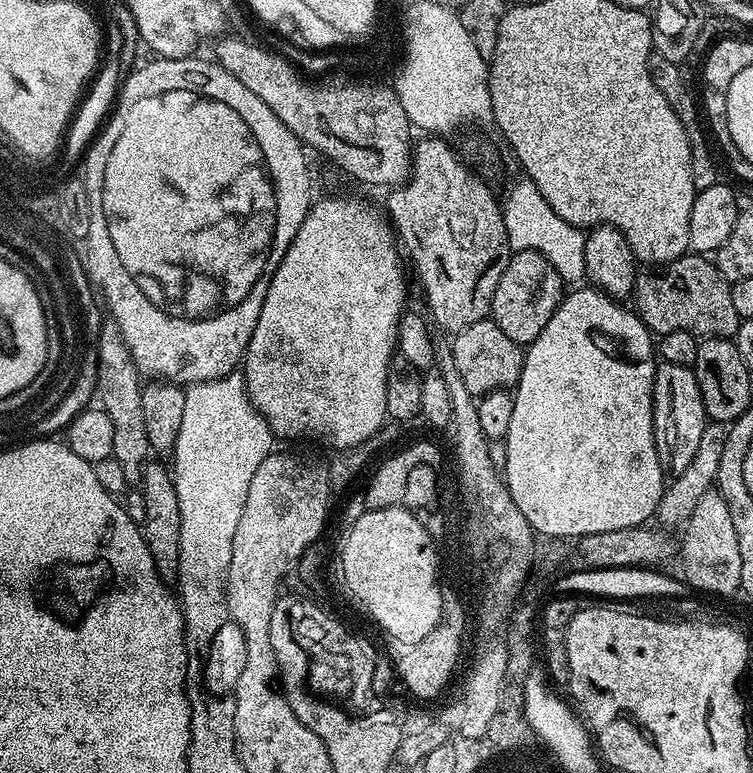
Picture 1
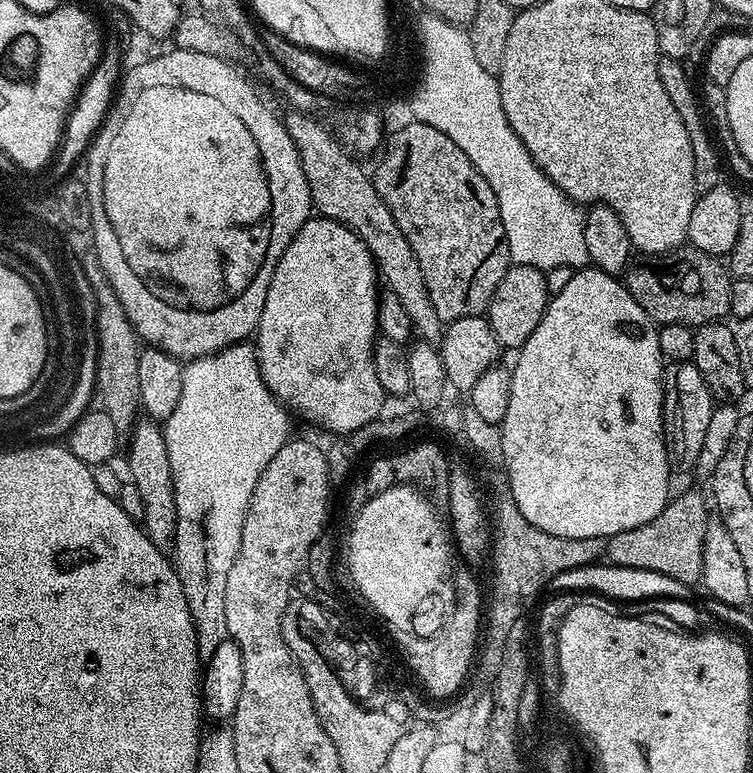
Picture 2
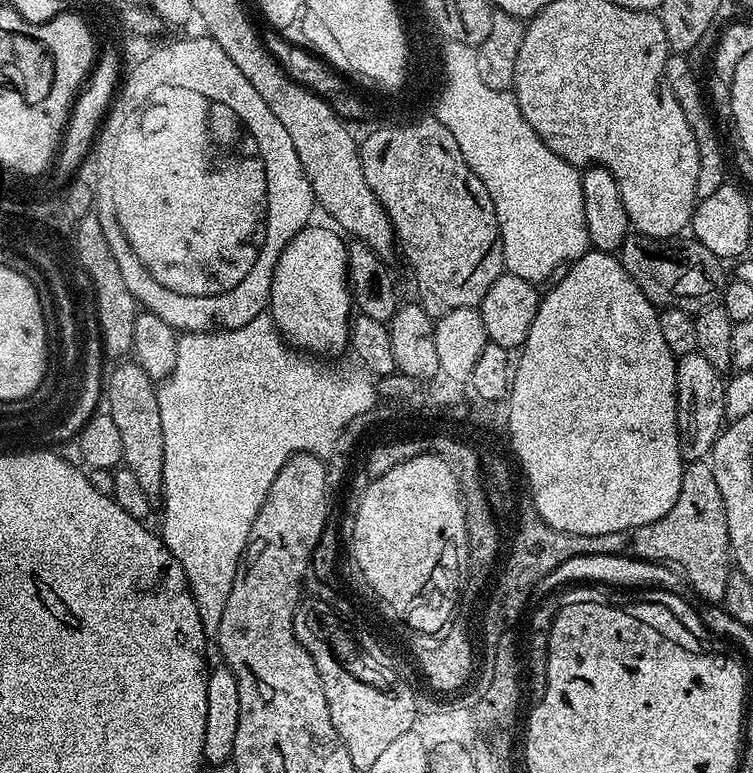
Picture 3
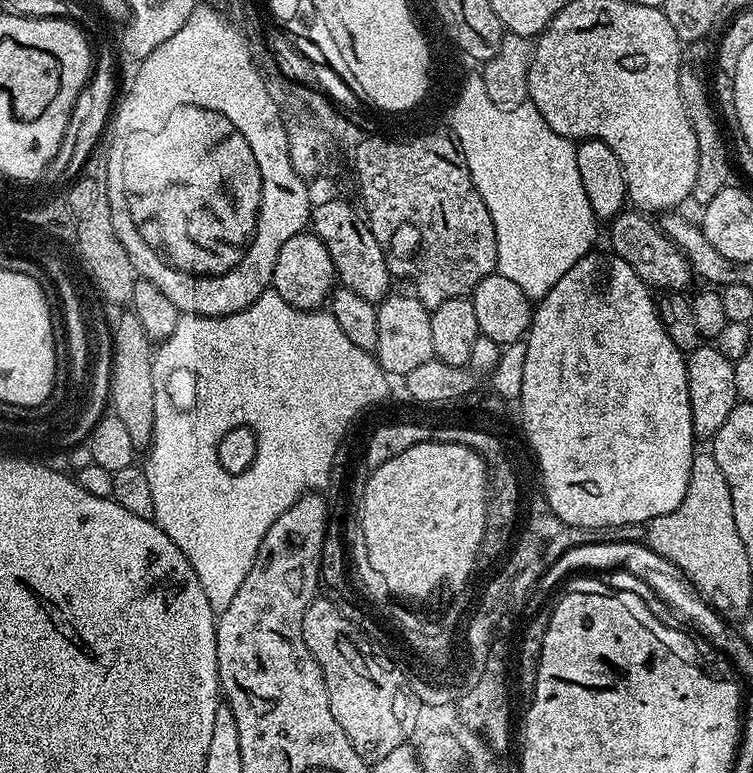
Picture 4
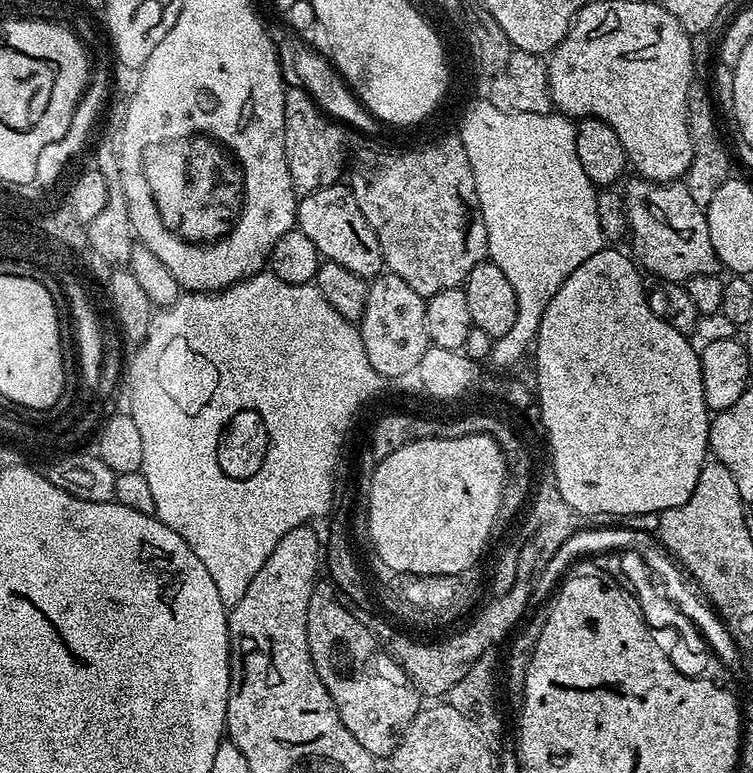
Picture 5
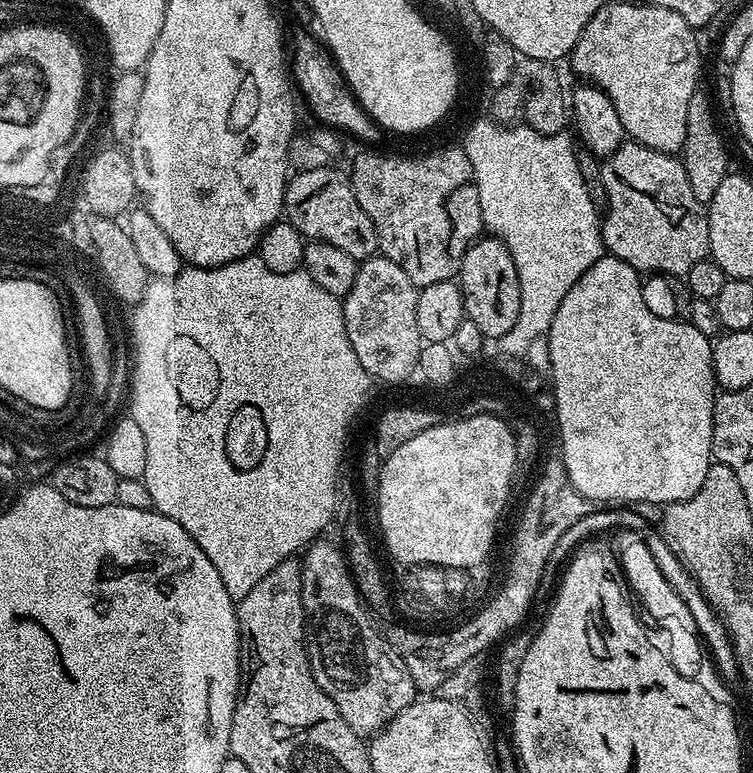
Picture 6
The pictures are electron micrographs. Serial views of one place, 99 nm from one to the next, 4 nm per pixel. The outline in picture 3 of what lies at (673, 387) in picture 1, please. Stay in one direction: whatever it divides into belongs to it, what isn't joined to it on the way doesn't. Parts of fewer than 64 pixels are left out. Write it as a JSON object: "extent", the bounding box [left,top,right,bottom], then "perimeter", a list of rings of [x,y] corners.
{"extent":[676,351,725,462],"perimeter":[[[694,351],[676,361],[676,417],[680,453],[685,462],[703,460],[711,453],[720,429],[724,427],[725,377],[700,352]]]}

